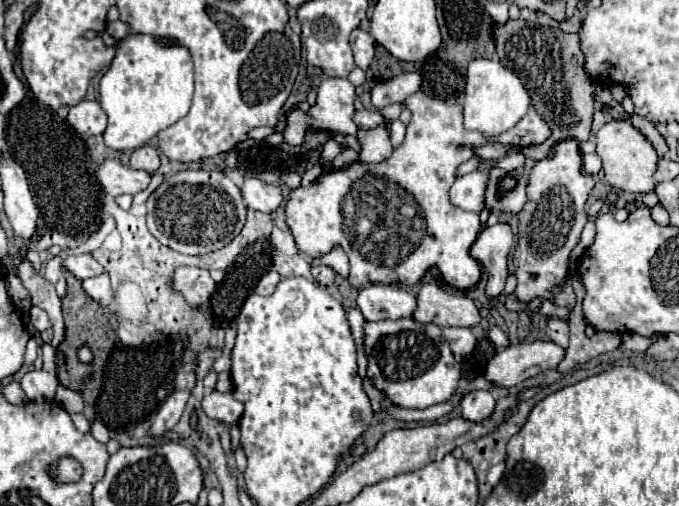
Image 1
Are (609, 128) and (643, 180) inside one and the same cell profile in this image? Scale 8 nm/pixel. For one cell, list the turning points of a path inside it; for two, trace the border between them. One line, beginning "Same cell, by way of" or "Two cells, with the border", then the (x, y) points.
Same cell, by way of (621, 154)

